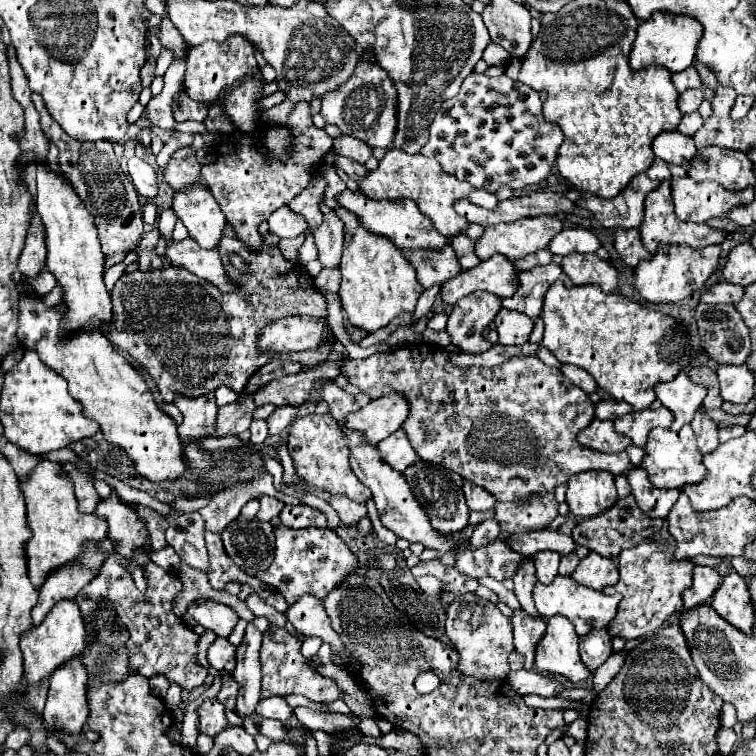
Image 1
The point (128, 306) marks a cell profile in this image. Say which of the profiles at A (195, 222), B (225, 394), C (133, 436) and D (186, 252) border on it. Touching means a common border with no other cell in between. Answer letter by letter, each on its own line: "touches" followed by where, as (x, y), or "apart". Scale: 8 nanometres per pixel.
A: touches (221, 236)
B: touches (228, 387)
C: touches (113, 345)
D: touches (208, 281)

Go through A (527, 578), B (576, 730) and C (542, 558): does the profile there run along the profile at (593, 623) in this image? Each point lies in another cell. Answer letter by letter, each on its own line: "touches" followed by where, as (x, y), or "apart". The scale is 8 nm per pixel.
A: touches (534, 601)
B: apart
C: touches (548, 583)

